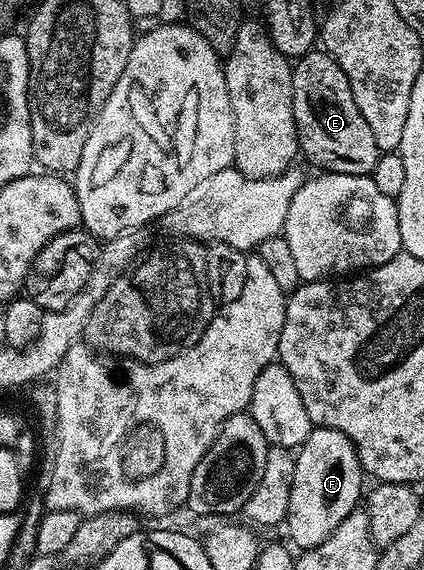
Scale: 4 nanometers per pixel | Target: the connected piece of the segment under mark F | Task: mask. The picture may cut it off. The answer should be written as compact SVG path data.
M314 427L307 441L296 448L295 454L295 481L291 481L291 505L287 520L288 542L294 548L309 551L312 547L323 545L323 541L327 541L327 537L339 529L343 517L358 510L363 499L363 472L355 445L347 436L339 433L339 429Z

